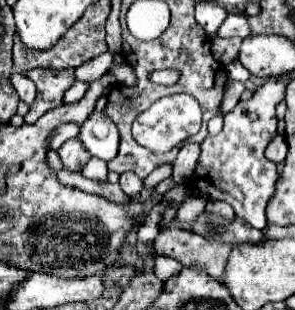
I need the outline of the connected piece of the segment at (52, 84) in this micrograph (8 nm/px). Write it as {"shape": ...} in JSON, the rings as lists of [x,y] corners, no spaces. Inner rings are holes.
{"shape":[[[33,68],[27,72],[27,78],[31,78],[37,86],[37,98],[24,116],[24,122],[28,124],[37,122],[37,118],[41,118],[51,108],[61,106],[63,92],[76,80],[74,69],[71,68],[62,70]]]}

